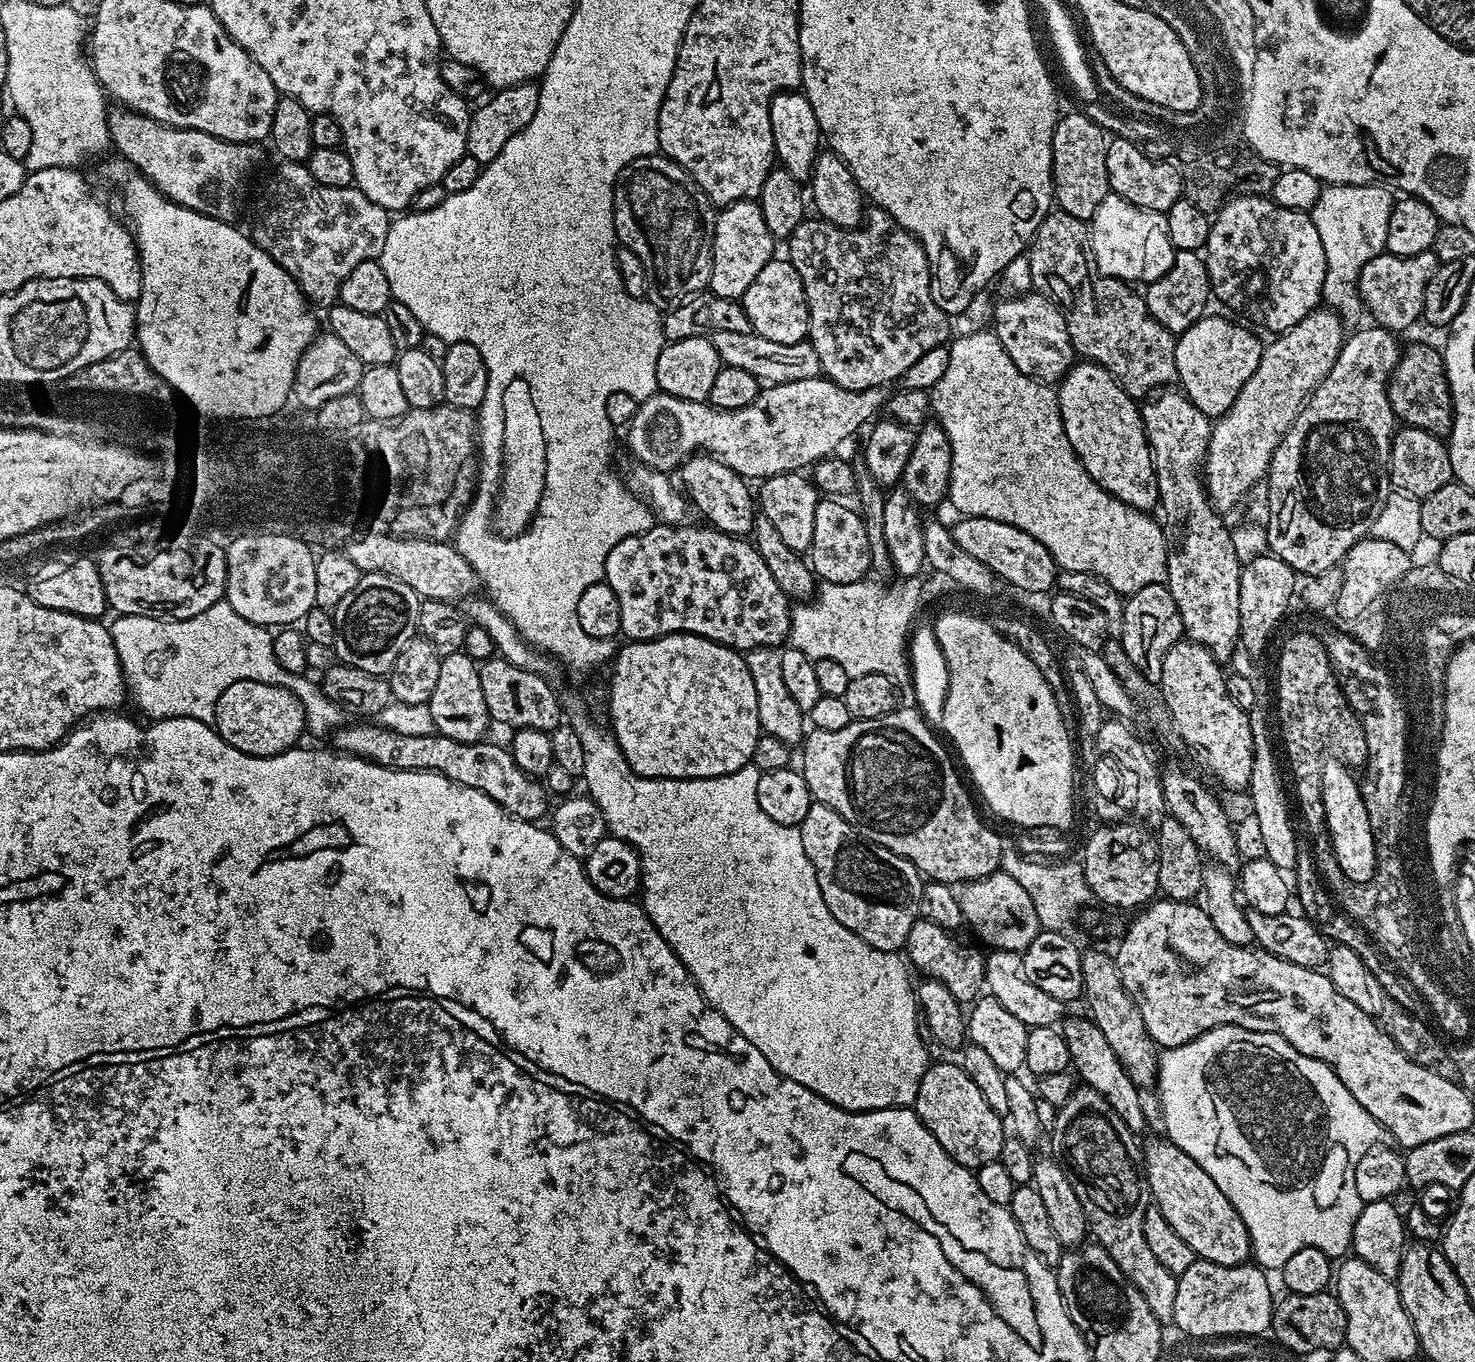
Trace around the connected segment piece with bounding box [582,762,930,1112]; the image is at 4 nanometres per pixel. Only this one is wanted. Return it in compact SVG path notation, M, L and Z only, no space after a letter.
M749 762L746 766L734 770L734 774L715 776L714 778L706 778L705 780L658 780L655 776L637 776L636 773L627 766L619 767L620 768L595 768L595 766L589 766L584 769L582 783L588 787L585 788L587 795L591 796L602 810L605 829L607 829L611 835L618 837L620 840L624 840L631 848L636 849L636 853L640 855L639 891L641 893L644 892L644 900L642 899L644 913L648 915L650 922L658 930L658 934L662 934L662 938L666 938L666 942L672 947L674 954L678 954L678 958L686 965L688 972L692 975L692 981L700 987L700 992L708 999L710 1007L714 1010L718 1010L718 1014L722 1014L722 1018L726 1018L726 1022L730 1022L734 1026L734 1030L738 1030L738 1034L742 1034L742 1038L746 1038L746 1042L750 1042L750 1046L758 1046L758 1051L761 1052L762 1058L766 1058L766 1062L770 1062L770 1066L774 1070L778 1070L778 1074L782 1074L786 1078L790 1078L794 1082L806 1086L806 1090L814 1090L814 1094L826 1098L830 1103L837 1104L840 1108L845 1108L848 1112L873 1112L879 1108L906 1108L915 1105L918 1086L922 1082L922 1074L929 1066L930 1057L928 1057L927 1050L924 1049L925 1037L922 1035L922 1024L918 1019L918 1005L916 1002L914 984L913 981L908 981L908 972L910 973L909 965L900 952L878 950L874 946L862 942L862 938L858 938L858 934L846 930L846 926L842 926L842 922L838 922L838 918L834 918L834 914L830 914L830 906L826 906L826 902L822 898L822 890L818 886L818 878L814 874L814 866L810 866L810 858L806 858L806 850L802 850L802 834L800 833L799 827L791 828L790 826L782 826L782 822L774 822L774 818L770 818L764 813L762 806L758 806L756 783L758 782L761 772Z

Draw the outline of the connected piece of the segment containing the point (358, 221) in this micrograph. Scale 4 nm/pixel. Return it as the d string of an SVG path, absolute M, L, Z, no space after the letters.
M284 162L279 166L264 184L250 235L260 249L295 278L313 305L331 305L354 266L380 259L382 246L386 246L390 213L370 202L355 186L322 186L303 163Z

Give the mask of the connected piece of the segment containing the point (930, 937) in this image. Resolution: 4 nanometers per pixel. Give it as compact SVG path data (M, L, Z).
M918 919L914 926L910 926L903 951L906 953L907 963L915 971L917 968L924 972L920 974L927 979L942 982L942 986L946 986L946 990L950 990L956 1000L972 1002L977 999L984 982L985 953L979 952L972 944L963 944L958 937L959 935L947 932L942 926L934 926L934 922Z

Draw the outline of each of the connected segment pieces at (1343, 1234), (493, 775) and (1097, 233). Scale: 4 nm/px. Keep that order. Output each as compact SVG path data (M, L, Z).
M1223 1024L1220 1028L1194 1038L1189 1044L1167 1049L1160 1057L1159 1088L1160 1108L1164 1111L1164 1128L1168 1131L1165 1132L1167 1139L1177 1144L1186 1154L1190 1154L1190 1158L1194 1158L1194 1162L1198 1162L1198 1166L1202 1166L1202 1170L1206 1170L1206 1174L1210 1174L1210 1178L1218 1182L1218 1190L1222 1190L1222 1194L1230 1198L1234 1210L1238 1210L1246 1226L1252 1243L1252 1256L1259 1267L1279 1270L1284 1267L1286 1258L1298 1254L1298 1250L1303 1248L1317 1248L1333 1258L1343 1257L1351 1249L1354 1222L1358 1222L1362 1207L1355 1186L1355 1167L1372 1146L1381 1143L1382 1129L1365 1108L1358 1106L1358 1098L1354 1098L1354 1094L1350 1094L1350 1090L1342 1086L1338 1074L1334 1074L1334 1070L1325 1060L1315 1060L1294 1050L1294 1046L1290 1046L1290 1042L1286 1042L1286 1038L1282 1038L1275 1031L1255 1032L1249 1028L1240 1028L1236 1024Z
M341 726L331 733L330 739L331 747L345 756L360 756L383 768L397 768L403 772L438 772L455 784L476 788L520 820L540 822L543 821L543 816L545 819L549 815L550 793L547 787L537 777L526 775L518 762L514 762L511 751L505 745L503 748L500 744L488 744L489 742L467 744L439 734L399 736L396 732L389 732L379 726Z
M1109 191L1108 196L1102 198L1102 206L1098 206L1090 221L1090 231L1092 253L1100 271L1105 276L1133 285L1147 286L1162 278L1166 270L1172 268L1177 254L1177 248L1171 242L1167 215L1134 206L1114 191Z

